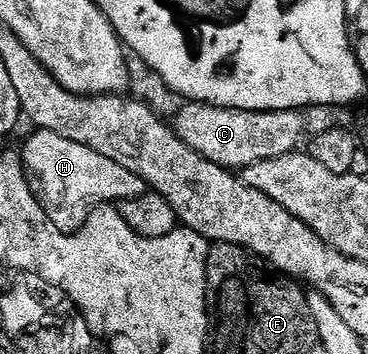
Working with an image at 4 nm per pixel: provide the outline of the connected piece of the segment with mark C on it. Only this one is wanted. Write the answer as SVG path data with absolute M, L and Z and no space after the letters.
M187 101L186 106L172 119L174 130L200 156L212 160L212 164L223 166L225 170L240 172L246 166L256 164L260 160L272 160L276 156L295 153L299 149L298 141L306 130L303 115L297 110L229 110L219 106L206 106L203 102Z

